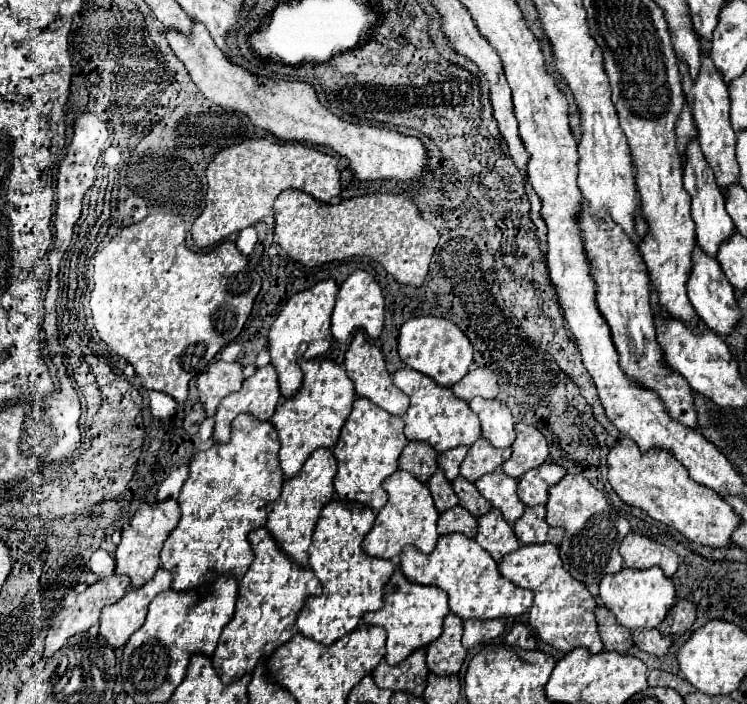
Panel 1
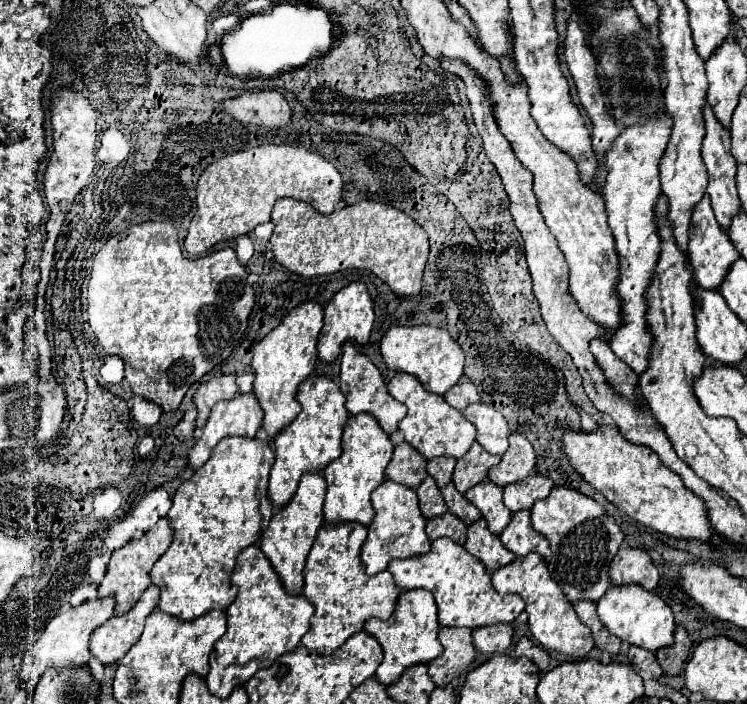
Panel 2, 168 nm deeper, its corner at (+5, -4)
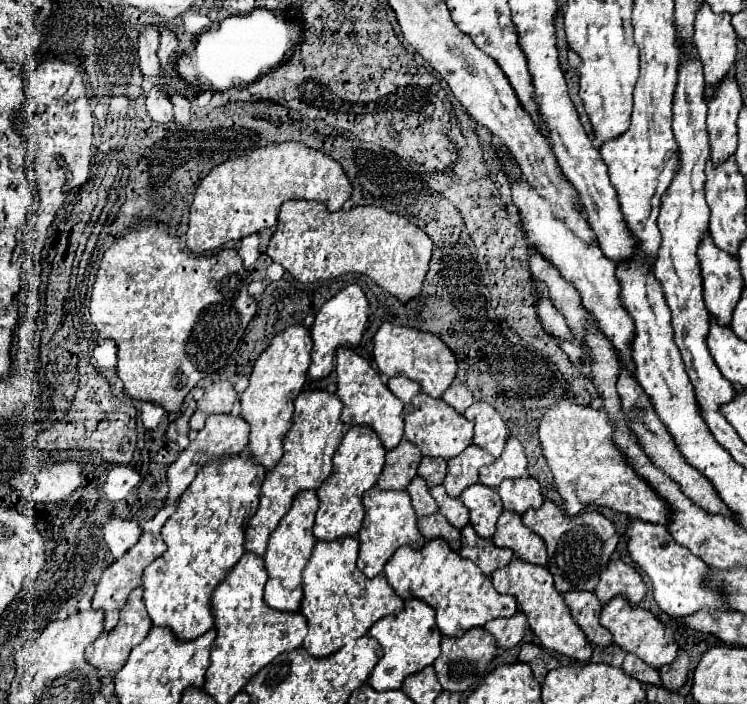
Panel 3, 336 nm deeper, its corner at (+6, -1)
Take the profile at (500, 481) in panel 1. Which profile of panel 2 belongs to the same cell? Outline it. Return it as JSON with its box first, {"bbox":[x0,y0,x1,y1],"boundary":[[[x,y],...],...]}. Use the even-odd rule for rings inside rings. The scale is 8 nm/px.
{"bbox":[465,479,511,535],"boundary":[[[485,479],[471,487],[465,493],[465,499],[481,511],[481,517],[487,521],[487,527],[493,535],[499,535],[507,527],[511,511],[503,503],[503,489],[499,485]]]}

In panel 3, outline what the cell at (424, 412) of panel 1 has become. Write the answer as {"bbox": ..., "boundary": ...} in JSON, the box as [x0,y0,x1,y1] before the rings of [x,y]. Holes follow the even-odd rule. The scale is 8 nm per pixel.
{"bbox":[388,376,474,460],"boundary":[[[394,376],[388,380],[388,390],[406,404],[404,406],[404,438],[416,444],[422,456],[432,456],[432,458],[440,456],[444,460],[450,460],[458,456],[462,450],[466,450],[468,444],[472,444],[472,436],[474,436],[472,422],[468,422],[444,400],[436,400],[424,394],[418,382],[408,380],[406,376]]]}

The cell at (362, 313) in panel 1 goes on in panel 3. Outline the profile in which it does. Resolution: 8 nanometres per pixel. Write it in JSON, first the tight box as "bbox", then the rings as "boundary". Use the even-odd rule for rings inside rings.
{"bbox":[310,284,368,378],"boundary":[[[350,284],[346,288],[342,288],[336,296],[332,296],[316,314],[316,320],[312,324],[312,340],[314,340],[314,348],[312,348],[312,362],[310,362],[310,378],[324,378],[332,372],[334,368],[334,356],[336,356],[336,348],[342,344],[348,346],[358,346],[368,322],[368,298],[362,292],[362,288],[358,284]]]}

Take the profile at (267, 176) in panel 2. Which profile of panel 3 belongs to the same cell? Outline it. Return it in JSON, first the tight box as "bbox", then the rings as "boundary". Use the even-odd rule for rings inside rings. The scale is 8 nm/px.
{"bbox":[186,142,352,254],"boundary":[[[270,142],[250,154],[214,166],[200,182],[190,206],[186,244],[190,252],[204,254],[230,240],[240,240],[260,228],[274,226],[278,208],[286,200],[316,200],[330,212],[336,212],[350,198],[350,194],[352,186],[342,166],[324,152],[312,150],[300,142]]]}

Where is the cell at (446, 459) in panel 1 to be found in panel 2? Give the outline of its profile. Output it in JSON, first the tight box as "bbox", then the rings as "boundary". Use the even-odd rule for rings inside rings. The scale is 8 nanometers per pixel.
{"bbox":[427,457,455,487],"boundary":[[[435,457],[427,463],[427,473],[435,479],[437,487],[445,487],[451,483],[455,459],[453,457]]]}

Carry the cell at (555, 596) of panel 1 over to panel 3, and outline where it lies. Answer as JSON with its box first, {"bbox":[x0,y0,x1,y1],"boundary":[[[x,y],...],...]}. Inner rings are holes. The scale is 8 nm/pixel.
{"bbox":[492,558,592,662],"boundary":[[[514,558],[510,564],[498,568],[492,574],[492,582],[494,582],[494,588],[500,594],[512,594],[518,600],[522,612],[528,618],[530,628],[534,630],[538,640],[548,650],[554,650],[554,652],[564,654],[568,658],[574,658],[578,662],[588,662],[590,660],[592,644],[588,642],[588,638],[582,632],[582,628],[572,620],[572,614],[570,614],[568,606],[564,604],[564,598],[554,588],[552,574],[544,566],[536,566],[536,564],[530,564],[526,560]]]}

